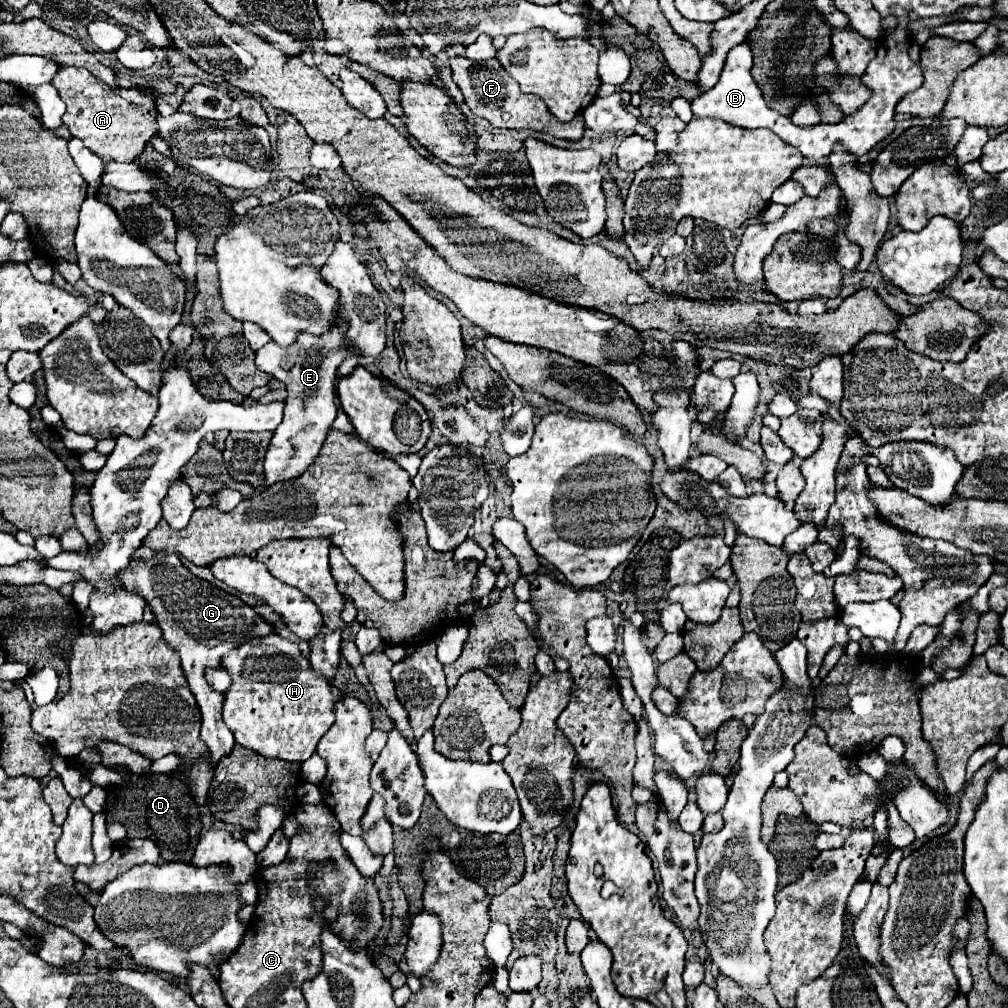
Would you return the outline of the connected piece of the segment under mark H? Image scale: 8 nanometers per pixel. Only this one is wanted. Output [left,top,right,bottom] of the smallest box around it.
[222,634,338,760]

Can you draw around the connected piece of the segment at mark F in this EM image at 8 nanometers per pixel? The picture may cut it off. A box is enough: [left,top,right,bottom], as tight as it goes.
[450,56,584,140]

